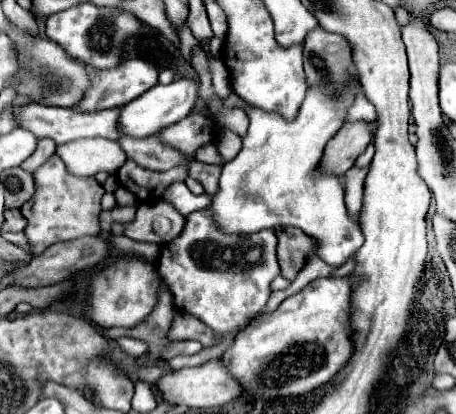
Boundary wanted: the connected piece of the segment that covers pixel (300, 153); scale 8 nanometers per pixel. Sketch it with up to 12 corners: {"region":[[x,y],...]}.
{"region":[[362,86],[254,106],[210,206],[230,234],[296,226],[342,266],[364,244],[320,172]]}

